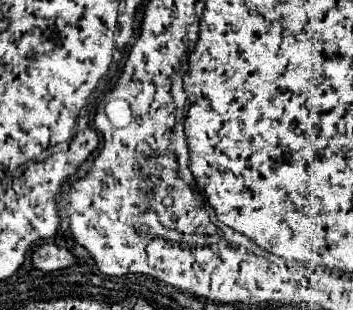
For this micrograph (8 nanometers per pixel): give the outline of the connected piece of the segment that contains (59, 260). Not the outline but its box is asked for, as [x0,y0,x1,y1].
[33,242,77,272]

